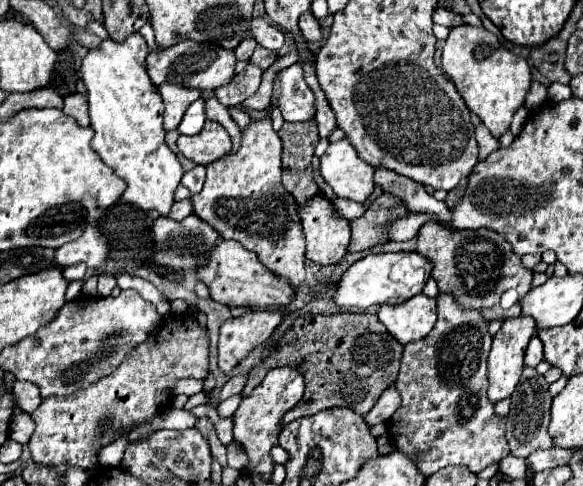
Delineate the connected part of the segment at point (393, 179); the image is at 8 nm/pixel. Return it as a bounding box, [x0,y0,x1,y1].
[374,168,450,226]

